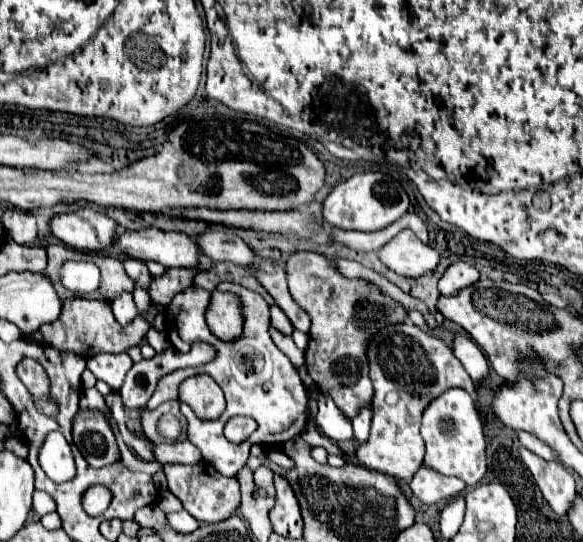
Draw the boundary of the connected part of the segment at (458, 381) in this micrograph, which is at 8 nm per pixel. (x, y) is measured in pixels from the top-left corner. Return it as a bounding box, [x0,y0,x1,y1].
[355,323,475,481]

